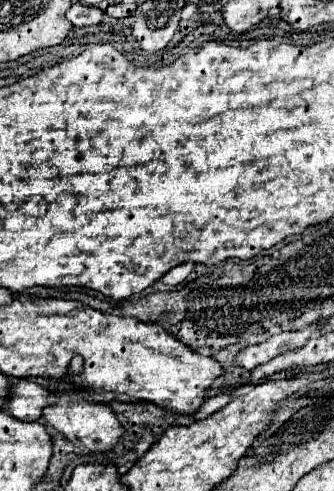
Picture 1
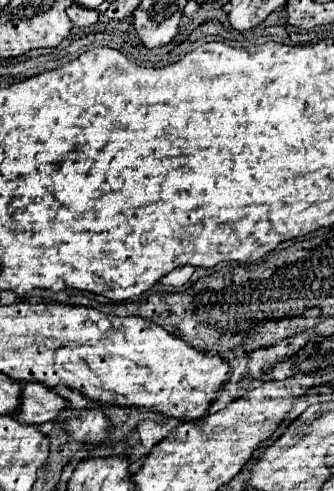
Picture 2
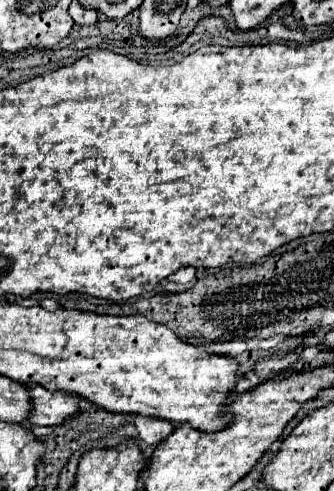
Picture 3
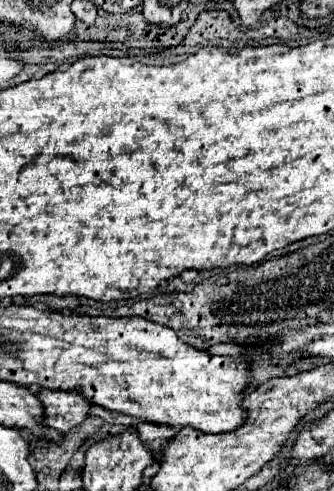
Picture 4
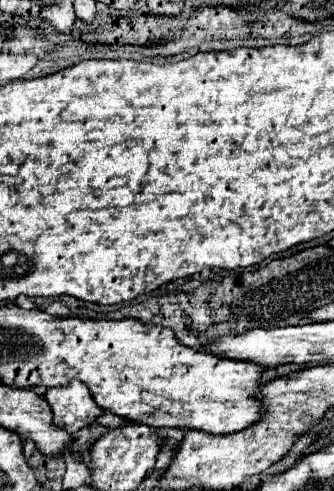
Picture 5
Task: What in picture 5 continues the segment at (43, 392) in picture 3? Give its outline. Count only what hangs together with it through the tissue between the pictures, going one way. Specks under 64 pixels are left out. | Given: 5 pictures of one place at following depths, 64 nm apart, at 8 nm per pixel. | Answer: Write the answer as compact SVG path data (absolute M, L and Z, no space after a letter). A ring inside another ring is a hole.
M72 380L72 384L62 388L52 388L44 398L54 412L54 422L60 428L68 428L70 434L94 424L96 418L104 414L94 402L88 386L80 380Z

